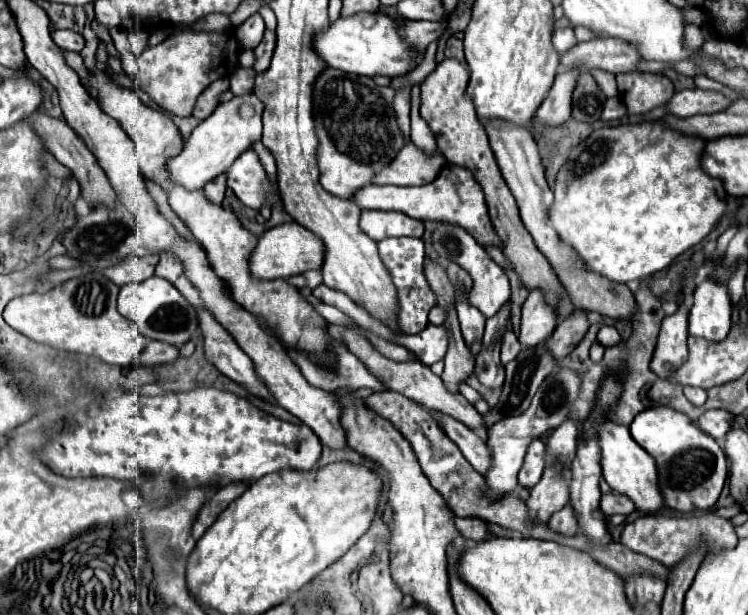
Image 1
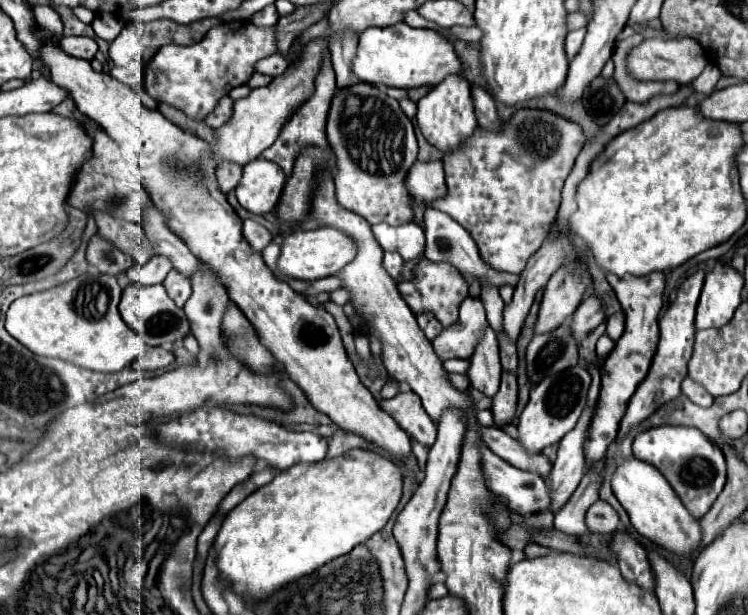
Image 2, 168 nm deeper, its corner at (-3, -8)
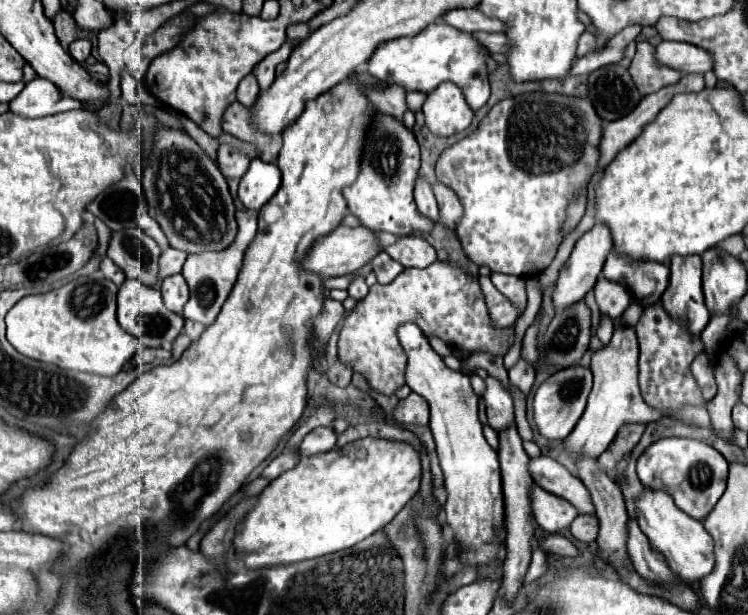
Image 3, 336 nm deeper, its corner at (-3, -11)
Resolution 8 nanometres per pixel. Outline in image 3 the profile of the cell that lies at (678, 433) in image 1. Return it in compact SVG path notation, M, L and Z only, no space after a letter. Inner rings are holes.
M661 438L645 448L637 460L637 474L645 486L665 490L691 518L705 518L725 492L729 462L711 444L695 438Z

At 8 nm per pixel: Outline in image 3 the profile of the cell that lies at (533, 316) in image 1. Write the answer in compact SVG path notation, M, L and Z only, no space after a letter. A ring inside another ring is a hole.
M593 226L589 232L585 232L585 234L577 240L577 244L575 244L575 248L573 248L569 260L567 260L565 266L559 270L559 278L557 278L557 282L555 282L553 304L555 304L555 310L557 310L557 312L561 312L561 310L569 308L571 304L575 304L575 302L579 302L579 300L585 298L585 294L595 286L597 276L601 274L601 268L603 268L603 260L607 258L609 252L611 252L611 234L607 232L607 228Z

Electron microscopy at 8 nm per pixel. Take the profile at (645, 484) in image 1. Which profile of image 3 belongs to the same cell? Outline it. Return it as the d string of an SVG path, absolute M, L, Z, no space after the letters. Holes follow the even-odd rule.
M643 486L641 494L637 498L639 500L635 500L635 520L637 520L639 528L643 530L643 534L649 536L651 546L665 556L667 564L671 564L671 568L675 568L675 572L679 572L679 576L683 576L683 582L701 580L707 572L711 572L713 544L711 544L711 536L705 530L705 526L701 524L701 520L695 520L695 518L687 516L685 512L681 512L665 490L655 490L655 488Z

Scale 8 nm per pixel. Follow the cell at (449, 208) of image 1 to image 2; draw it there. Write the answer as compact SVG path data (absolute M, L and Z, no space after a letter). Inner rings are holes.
M517 109L511 119L503 123L499 133L477 127L475 135L471 135L465 145L459 145L459 151L453 149L451 153L443 155L445 181L449 191L443 199L429 203L429 207L445 211L461 227L465 227L477 243L479 255L483 255L487 265L493 265L493 269L505 273L521 273L527 259L545 241L547 225L551 225L551 221L557 217L563 183L571 173L583 145L585 135L579 123L545 109Z

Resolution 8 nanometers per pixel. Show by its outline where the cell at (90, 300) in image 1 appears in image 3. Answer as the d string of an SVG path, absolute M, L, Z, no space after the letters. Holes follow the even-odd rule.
M81 276L59 290L25 296L7 312L7 340L27 358L65 370L115 376L139 346L139 340L129 336L117 322L117 290L103 276Z

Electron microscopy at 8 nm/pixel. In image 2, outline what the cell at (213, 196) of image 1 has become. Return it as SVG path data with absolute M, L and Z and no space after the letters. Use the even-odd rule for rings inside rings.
M223 161L223 165L217 167L217 179L219 179L219 187L223 193L229 193L231 189L235 189L235 185L239 183L243 173L241 165L231 165L231 161Z

